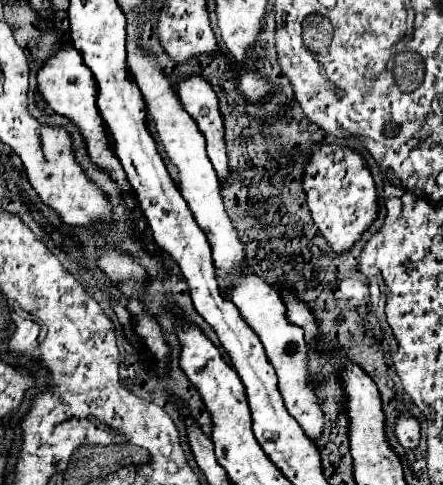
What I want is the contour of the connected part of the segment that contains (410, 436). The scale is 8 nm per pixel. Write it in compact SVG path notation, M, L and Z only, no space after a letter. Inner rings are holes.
M398 414L394 422L394 434L404 450L416 450L420 444L420 420L410 414Z

